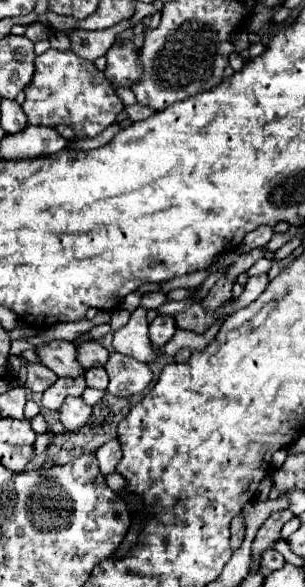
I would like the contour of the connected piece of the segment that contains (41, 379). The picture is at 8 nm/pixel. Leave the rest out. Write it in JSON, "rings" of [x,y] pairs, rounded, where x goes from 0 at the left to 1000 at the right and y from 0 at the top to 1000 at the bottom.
{"rings":[[[89,617],[82,627],[89,627],[82,658],[102,661],[108,668],[148,668],[187,647],[187,641],[174,634],[161,634],[161,627],[148,627],[128,617]]]}

